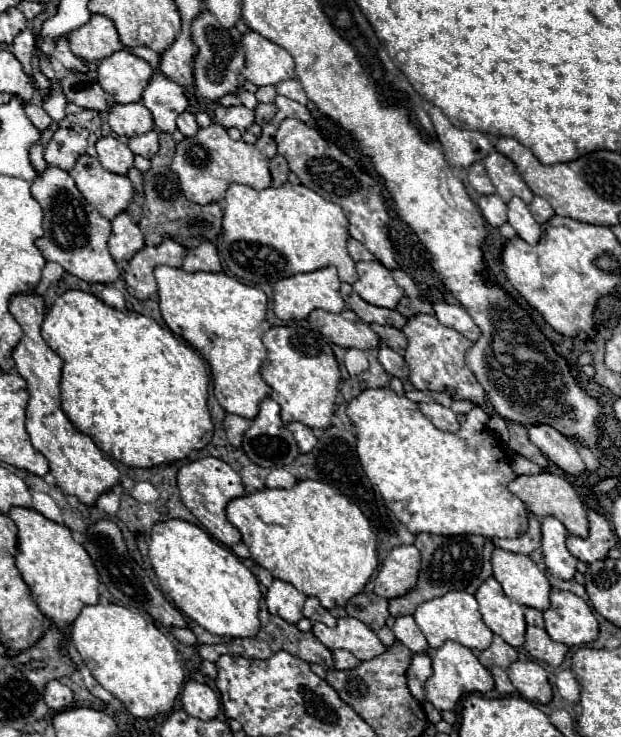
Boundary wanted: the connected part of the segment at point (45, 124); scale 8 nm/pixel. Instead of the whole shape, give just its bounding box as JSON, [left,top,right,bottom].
[24,104,52,130]

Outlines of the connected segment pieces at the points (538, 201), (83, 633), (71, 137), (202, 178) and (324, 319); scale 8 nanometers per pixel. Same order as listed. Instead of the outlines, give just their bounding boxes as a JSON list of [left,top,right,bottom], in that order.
[[530,196,554,224],[70,604,184,718],[44,128,86,172],[172,124,270,204],[308,310,380,350]]

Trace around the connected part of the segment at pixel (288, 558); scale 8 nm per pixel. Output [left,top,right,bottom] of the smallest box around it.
[226,480,378,608]

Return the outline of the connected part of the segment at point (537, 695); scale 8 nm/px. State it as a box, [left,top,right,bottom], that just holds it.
[506,660,552,704]

